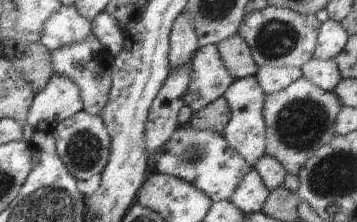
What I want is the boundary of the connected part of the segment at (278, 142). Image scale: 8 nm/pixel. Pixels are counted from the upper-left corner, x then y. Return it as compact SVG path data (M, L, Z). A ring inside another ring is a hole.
M304 77L279 92L266 94L263 117L267 155L275 158L287 173L298 174L315 150L336 136L335 118L341 108L339 98L333 92L325 92Z

